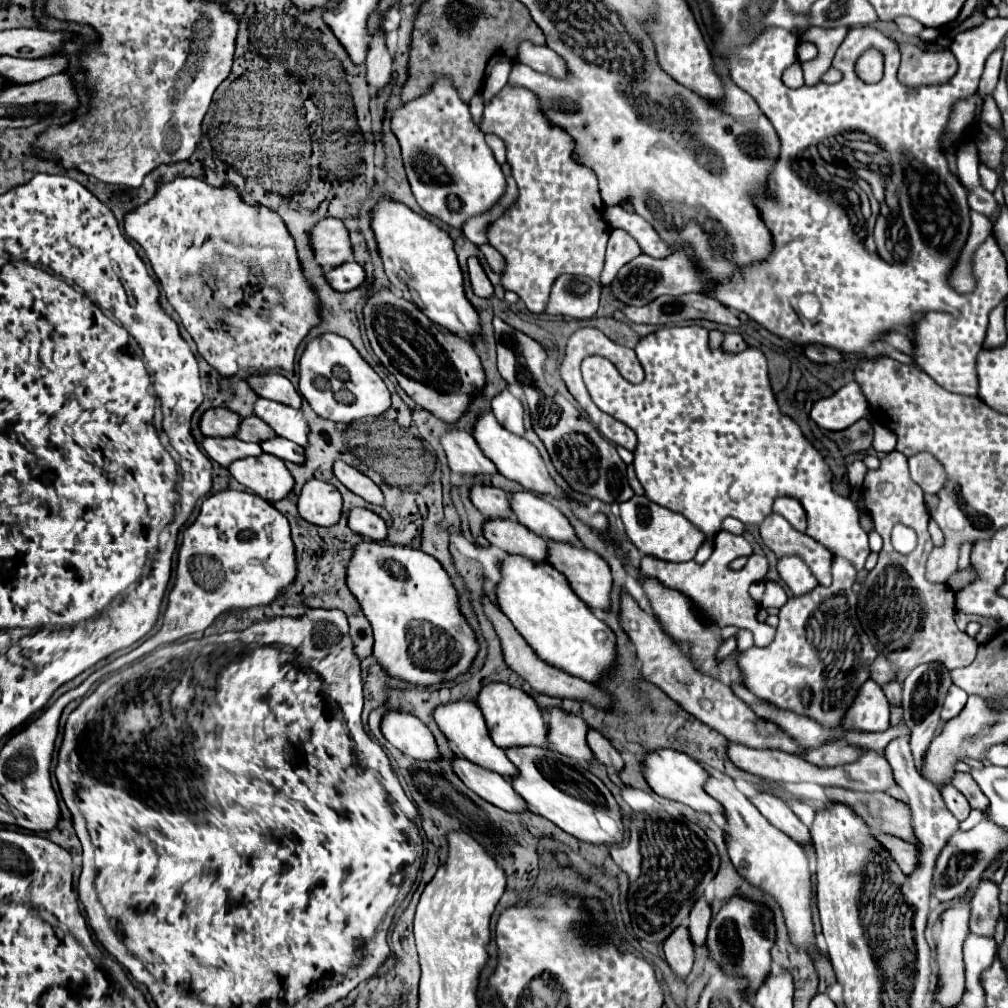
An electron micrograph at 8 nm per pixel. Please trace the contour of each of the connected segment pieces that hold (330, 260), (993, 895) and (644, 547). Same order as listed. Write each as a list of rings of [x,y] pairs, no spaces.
[[[324,218],[312,228],[310,246],[318,264],[340,266],[354,258],[352,242],[346,224],[340,218]]]
[[[988,878],[988,882],[980,882],[976,890],[972,890],[972,918],[970,918],[970,930],[974,934],[992,936],[996,920],[1000,916],[1000,888],[998,884]]]
[[[634,496],[632,500],[620,502],[620,518],[624,522],[628,538],[634,542],[638,550],[644,554],[652,554],[660,560],[670,560],[670,562],[686,562],[696,556],[696,550],[700,544],[706,540],[706,536],[684,516],[662,508],[654,502],[650,502],[644,496]]]

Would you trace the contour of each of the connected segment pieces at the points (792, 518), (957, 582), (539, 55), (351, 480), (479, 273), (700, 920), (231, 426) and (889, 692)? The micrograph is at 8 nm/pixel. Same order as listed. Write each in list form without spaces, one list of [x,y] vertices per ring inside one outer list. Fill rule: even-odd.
[[[788,496],[776,498],[774,512],[782,514],[798,532],[804,532],[806,530],[806,512],[804,512],[804,508],[800,506],[798,500],[788,498]]]
[[[972,564],[968,566],[968,568],[964,568],[964,570],[956,570],[954,574],[952,574],[952,578],[948,580],[948,586],[950,588],[964,588],[964,586],[968,586],[972,580],[976,580],[976,570],[972,570]]]
[[[522,42],[518,50],[518,62],[530,66],[536,72],[554,76],[554,78],[568,78],[568,64],[558,58],[554,50],[548,46],[536,46],[532,42]]]
[[[340,460],[334,464],[334,474],[348,490],[352,490],[360,498],[364,498],[368,504],[378,504],[378,506],[384,504],[384,494],[382,494],[380,486],[374,484],[366,474],[358,472],[356,468],[352,468]]]
[[[468,258],[468,276],[470,276],[472,290],[474,290],[476,296],[482,296],[482,298],[492,296],[492,292],[494,292],[492,282],[488,280],[488,276],[486,276],[478,258]]]
[[[700,898],[700,900],[696,902],[696,906],[692,908],[690,916],[688,916],[688,932],[690,932],[692,944],[694,944],[696,948],[702,948],[704,942],[706,942],[706,932],[708,932],[710,920],[712,920],[710,906],[704,902],[704,898]]]
[[[210,408],[202,414],[200,430],[204,436],[218,436],[218,438],[234,438],[236,430],[240,428],[240,416],[228,408]]]
[[[892,682],[888,686],[884,686],[884,694],[888,698],[888,702],[892,706],[900,706],[900,694],[902,694],[902,686],[898,682]]]

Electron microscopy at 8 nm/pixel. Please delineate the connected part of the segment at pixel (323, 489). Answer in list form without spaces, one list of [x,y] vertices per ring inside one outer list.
[[[310,480],[298,498],[298,512],[316,526],[334,526],[342,516],[342,494],[328,482]]]

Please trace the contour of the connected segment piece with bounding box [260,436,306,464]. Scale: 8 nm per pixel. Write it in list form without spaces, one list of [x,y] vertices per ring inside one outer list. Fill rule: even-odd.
[[[272,438],[272,440],[266,440],[266,442],[260,442],[262,450],[280,458],[280,460],[290,460],[290,462],[296,462],[296,464],[304,464],[306,456],[304,456],[304,448],[296,446],[294,442],[288,442],[286,438]]]

